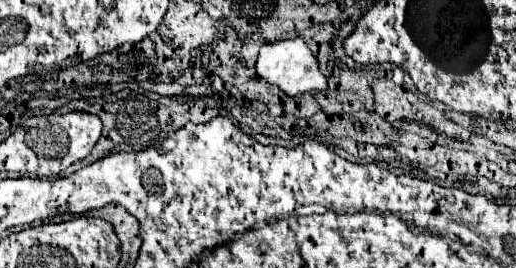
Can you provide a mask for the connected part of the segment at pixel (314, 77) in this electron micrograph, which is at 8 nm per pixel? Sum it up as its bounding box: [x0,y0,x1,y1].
[257,38,327,96]

